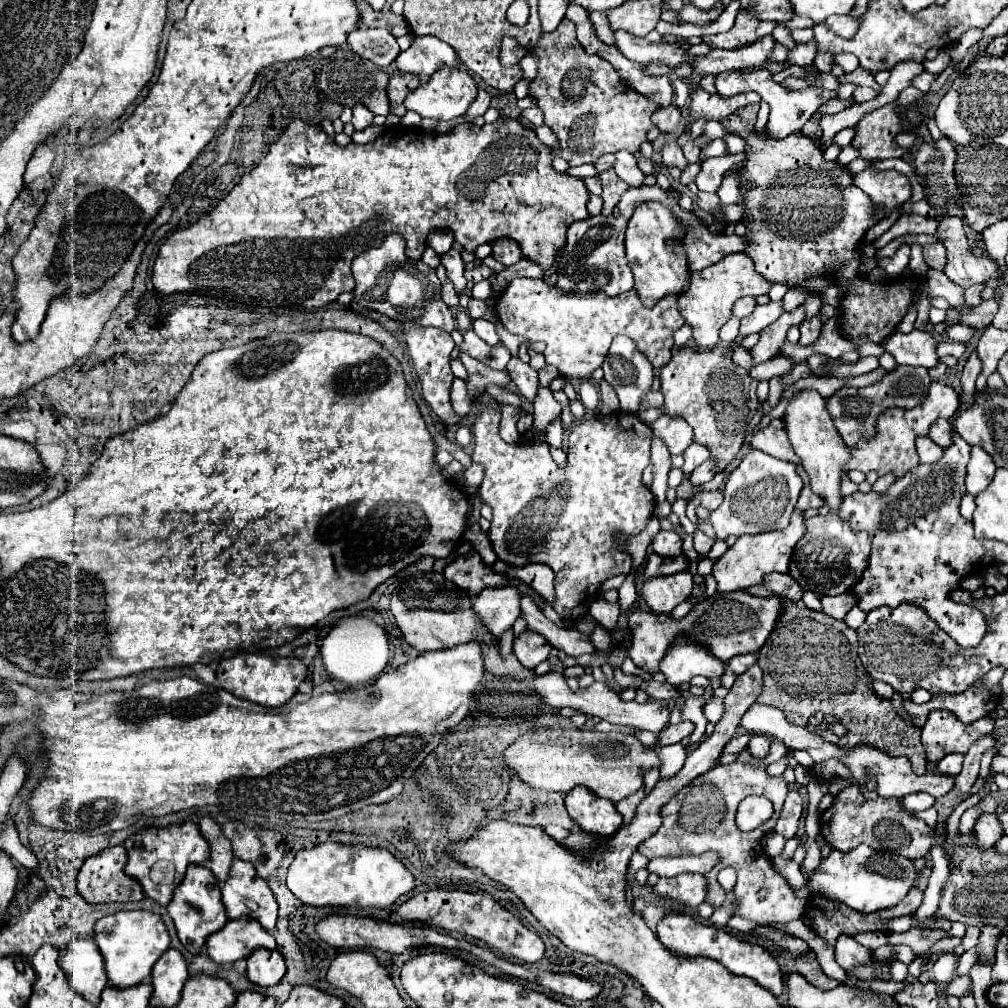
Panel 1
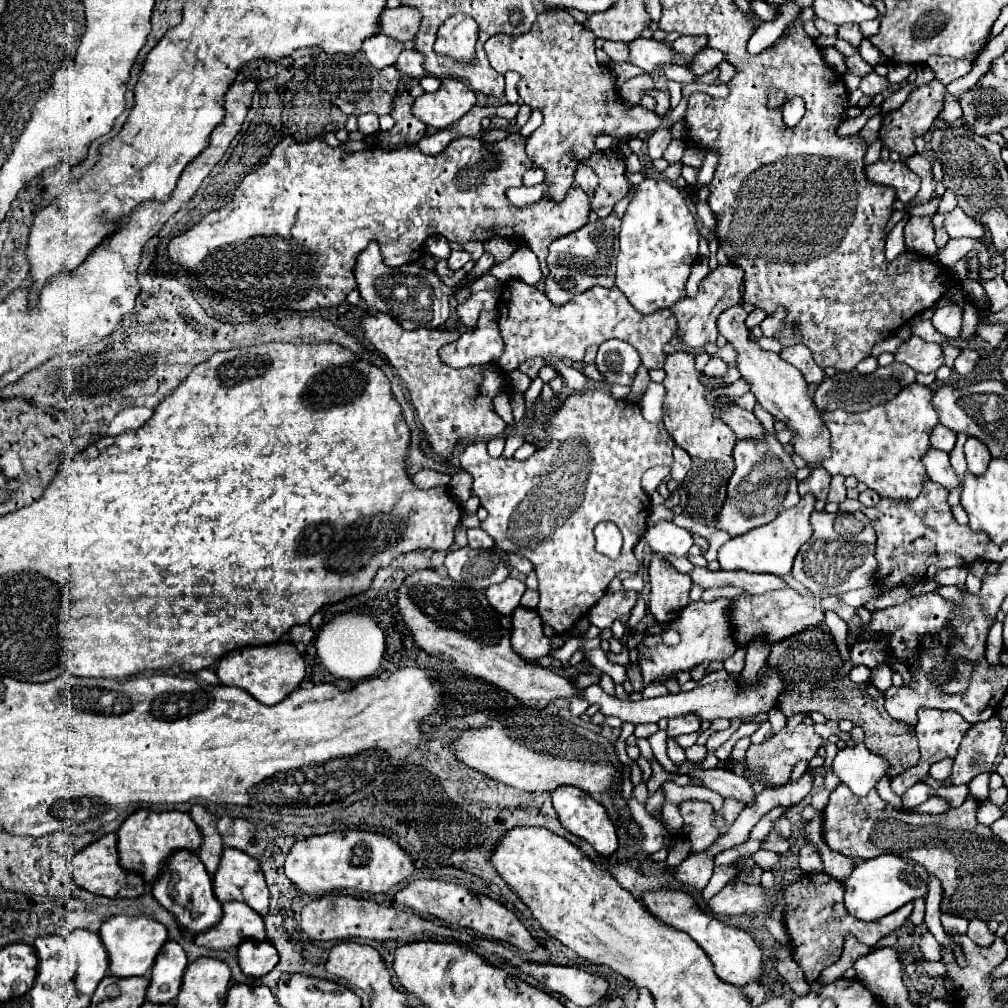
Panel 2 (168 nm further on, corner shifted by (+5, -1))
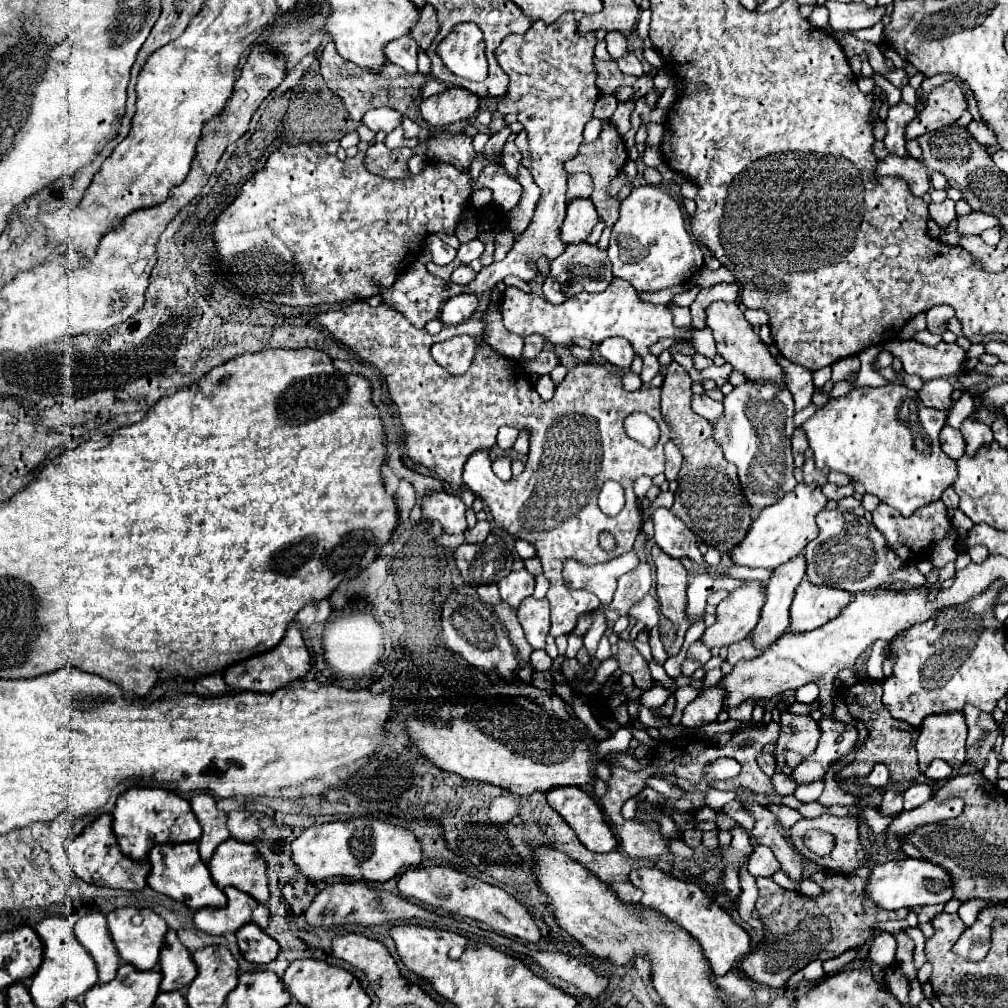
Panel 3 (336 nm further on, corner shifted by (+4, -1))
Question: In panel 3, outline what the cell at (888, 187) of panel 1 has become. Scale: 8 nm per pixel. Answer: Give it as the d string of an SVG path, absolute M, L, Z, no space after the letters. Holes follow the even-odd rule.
M888 155L886 159L878 161L878 175L898 175L908 181L910 191L916 197L922 197L930 189L930 175L922 161L916 161L912 157L896 157Z

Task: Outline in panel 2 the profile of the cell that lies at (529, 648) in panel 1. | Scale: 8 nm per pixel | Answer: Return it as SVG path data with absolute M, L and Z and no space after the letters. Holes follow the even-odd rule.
M517 607L511 621L513 621L511 647L521 659L535 663L537 659L549 655L551 641L543 633L541 617L537 615L537 611Z

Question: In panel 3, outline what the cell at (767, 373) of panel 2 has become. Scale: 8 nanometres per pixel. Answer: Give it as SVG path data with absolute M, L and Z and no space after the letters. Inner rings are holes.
M716 301L710 303L710 307L706 307L706 325L712 329L716 345L718 345L718 353L726 359L726 363L730 363L734 369L742 371L748 379L774 379L774 381L782 381L782 369L776 363L776 359L770 355L768 347L760 341L760 337L752 331L752 325L746 321L744 313L740 311L738 303L724 303L724 301Z

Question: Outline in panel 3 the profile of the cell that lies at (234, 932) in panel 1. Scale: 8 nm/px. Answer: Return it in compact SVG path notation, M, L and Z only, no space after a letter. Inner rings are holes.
M236 887L224 889L228 903L220 909L204 907L194 913L194 925L200 931L206 931L210 935L224 935L228 931L238 931L246 923L256 923L262 929L268 927L268 907L254 901L244 891L238 891Z

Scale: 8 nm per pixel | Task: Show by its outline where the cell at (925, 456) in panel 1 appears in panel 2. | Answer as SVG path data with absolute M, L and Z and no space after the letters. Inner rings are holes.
M929 449L929 451L923 455L923 465L927 467L927 475L929 475L935 483L941 483L941 485L947 487L949 491L957 487L959 479L957 479L957 475L953 473L953 467L951 467L951 463L949 463L949 453L939 451L939 449Z

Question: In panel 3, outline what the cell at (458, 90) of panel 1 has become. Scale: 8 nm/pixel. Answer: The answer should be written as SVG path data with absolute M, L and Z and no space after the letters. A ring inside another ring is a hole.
M450 87L448 91L432 95L420 103L422 119L432 127L448 127L452 123L464 121L478 113L478 109L480 97L460 87Z

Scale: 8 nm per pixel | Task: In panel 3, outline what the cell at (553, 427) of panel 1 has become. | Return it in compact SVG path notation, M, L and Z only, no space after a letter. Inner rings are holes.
M540 375L538 379L536 379L536 391L544 397L544 399L550 399L552 397L552 393L554 393L554 381L548 377L548 375Z

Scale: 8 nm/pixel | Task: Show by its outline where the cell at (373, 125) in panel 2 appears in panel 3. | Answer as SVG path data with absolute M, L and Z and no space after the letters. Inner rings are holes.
M380 107L380 109L372 109L364 115L362 123L372 129L374 133L384 131L384 133L392 133L398 125L402 125L402 113L394 111L390 107Z

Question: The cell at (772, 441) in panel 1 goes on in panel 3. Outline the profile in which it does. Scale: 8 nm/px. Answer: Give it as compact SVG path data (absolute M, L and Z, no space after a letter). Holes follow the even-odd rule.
M692 395L692 409L698 413L698 415L702 415L702 417L706 417L710 423L714 423L720 415L722 415L722 403L720 401L714 401L714 399L710 399L708 395Z

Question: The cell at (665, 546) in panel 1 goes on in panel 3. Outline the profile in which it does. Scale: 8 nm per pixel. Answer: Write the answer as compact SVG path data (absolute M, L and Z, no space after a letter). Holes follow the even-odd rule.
M658 507L650 515L654 523L654 541L670 557L688 557L696 563L704 563L702 553L698 551L698 539L694 533L672 515L670 509Z

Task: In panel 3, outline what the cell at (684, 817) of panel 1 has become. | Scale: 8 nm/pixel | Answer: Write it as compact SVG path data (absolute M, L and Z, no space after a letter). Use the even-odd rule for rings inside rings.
M782 711L782 735L776 743L776 751L796 749L802 757L808 757L816 751L820 739L820 727L810 715L794 715L790 711Z

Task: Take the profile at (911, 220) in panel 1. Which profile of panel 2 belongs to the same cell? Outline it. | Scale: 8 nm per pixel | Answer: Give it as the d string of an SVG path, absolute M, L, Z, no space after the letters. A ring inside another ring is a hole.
M955 207L949 213L935 213L931 219L933 229L945 229L949 237L975 237L981 239L985 235L985 229L981 223L971 219L961 211L961 207Z

